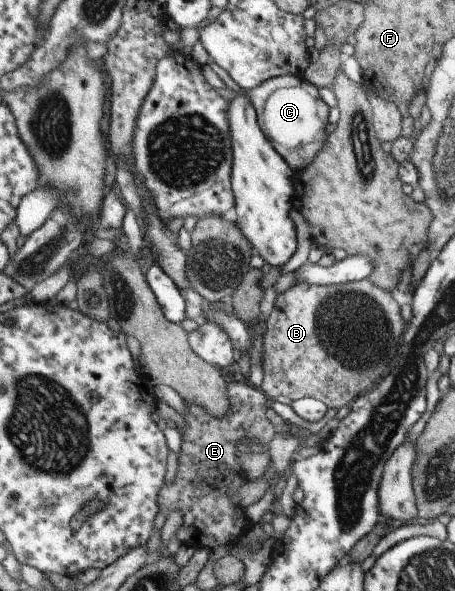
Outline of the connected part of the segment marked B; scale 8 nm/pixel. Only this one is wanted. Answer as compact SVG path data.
M364 278L358 282L351 282L345 285L328 286L324 285L310 285L310 283L296 283L286 291L282 292L276 297L274 301L273 311L267 319L266 332L263 339L263 381L259 385L260 389L271 399L276 400L280 397L288 397L295 402L296 400L311 397L326 403L331 408L340 408L344 405L350 406L350 401L354 397L359 397L360 393L368 392L372 388L372 383L380 377L388 377L392 371L392 361L398 355L398 347L402 347L404 343L405 333L408 327L408 322L402 319L400 313L399 301L396 301L396 293L391 290L382 289L375 283L372 283L370 278Z

